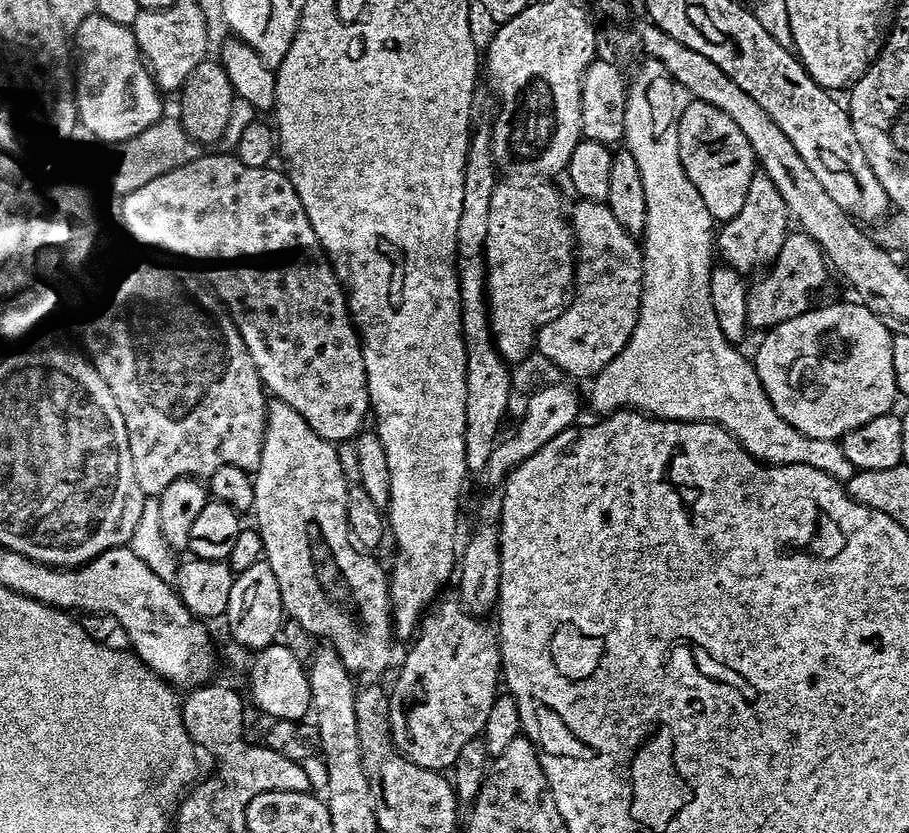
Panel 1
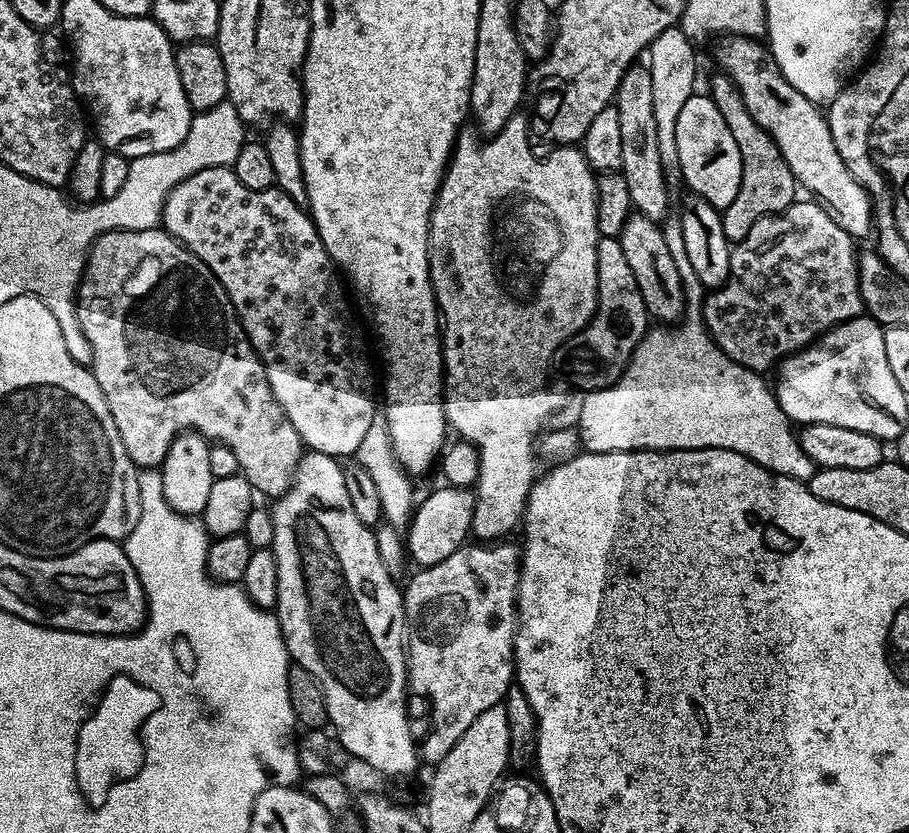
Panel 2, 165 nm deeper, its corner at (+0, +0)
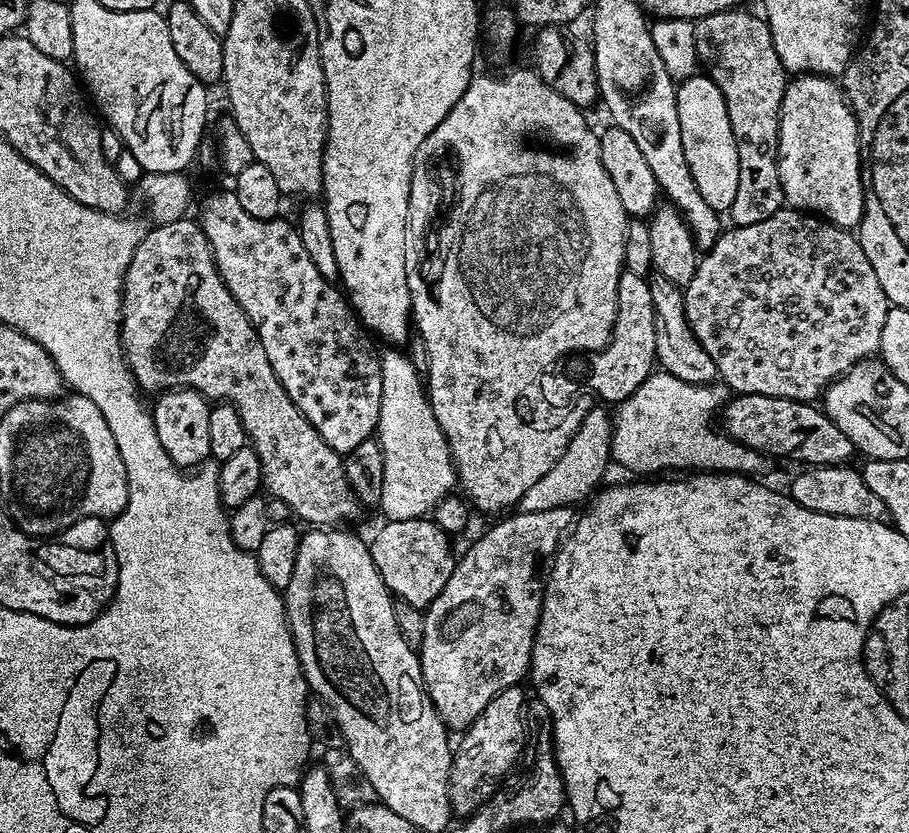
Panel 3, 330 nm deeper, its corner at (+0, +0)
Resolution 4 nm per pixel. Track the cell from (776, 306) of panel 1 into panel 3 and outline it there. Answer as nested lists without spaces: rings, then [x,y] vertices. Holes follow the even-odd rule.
[[[783,206],[776,213],[770,214],[762,221],[754,222],[745,228],[729,227],[721,231],[709,252],[699,257],[694,278],[683,285],[684,309],[686,318],[690,322],[690,330],[694,332],[702,350],[714,358],[719,379],[733,393],[749,396],[762,394],[763,396],[777,396],[787,400],[802,400],[816,402],[822,393],[838,376],[843,376],[853,364],[861,358],[872,358],[880,351],[882,325],[886,323],[886,314],[890,307],[886,294],[874,275],[874,266],[870,266],[870,258],[866,258],[866,250],[862,250],[859,239],[849,229],[840,228],[836,224],[829,224],[827,220],[806,212],[801,212],[791,206]]]

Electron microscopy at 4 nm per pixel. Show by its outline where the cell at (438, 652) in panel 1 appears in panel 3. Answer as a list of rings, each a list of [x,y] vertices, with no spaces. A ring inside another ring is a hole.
[[[571,507],[533,512],[516,510],[497,519],[500,521],[489,532],[482,533],[465,550],[464,557],[461,555],[457,559],[450,582],[442,586],[442,594],[423,609],[424,629],[418,649],[420,679],[444,727],[453,733],[463,733],[474,718],[486,710],[486,702],[490,702],[490,698],[502,690],[517,687],[520,679],[529,675],[542,599],[538,580],[536,584],[536,567],[540,560],[547,561],[555,553],[562,537],[571,529],[574,523],[572,512]]]

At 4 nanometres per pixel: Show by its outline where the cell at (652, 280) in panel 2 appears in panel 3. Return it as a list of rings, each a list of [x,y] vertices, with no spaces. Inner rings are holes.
[[[659,274],[648,280],[650,298],[654,302],[654,346],[656,347],[656,364],[663,371],[674,374],[674,378],[682,378],[682,382],[691,384],[711,384],[718,373],[714,366],[714,358],[702,350],[696,335],[690,330],[690,322],[684,309],[684,294],[681,287],[662,278]]]

